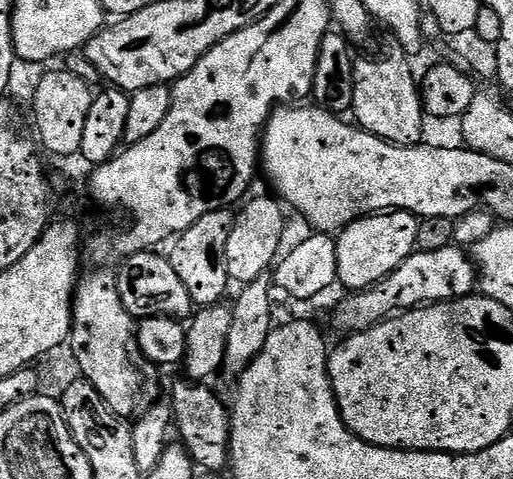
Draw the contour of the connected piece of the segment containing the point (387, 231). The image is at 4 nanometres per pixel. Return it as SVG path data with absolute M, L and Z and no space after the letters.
M390 211L355 219L339 232L336 239L338 249L336 277L339 286L349 287L347 290L352 293L364 291L397 271L417 250L419 224L420 219L409 211Z

